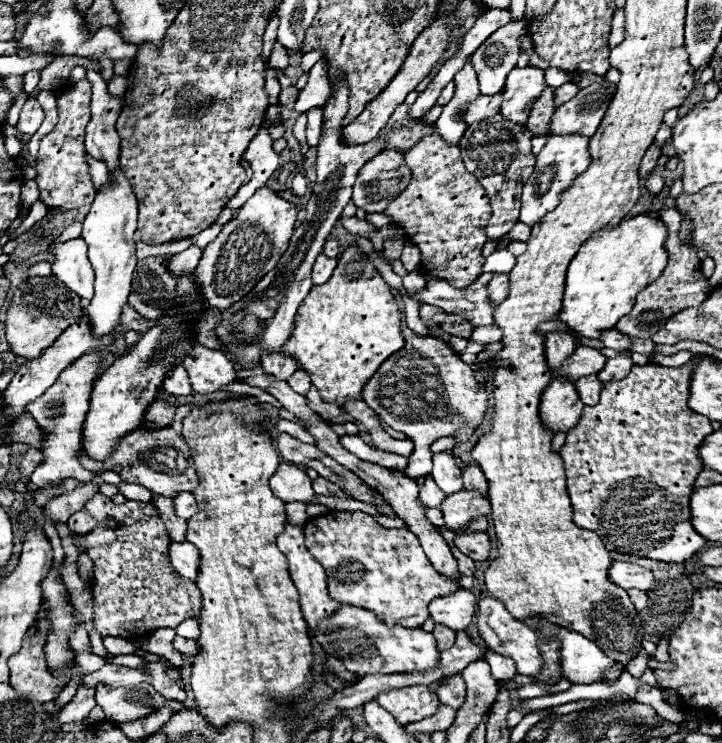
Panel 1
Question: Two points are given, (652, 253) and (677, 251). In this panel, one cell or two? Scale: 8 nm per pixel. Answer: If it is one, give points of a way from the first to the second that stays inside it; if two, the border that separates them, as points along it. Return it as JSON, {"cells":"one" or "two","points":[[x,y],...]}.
{"cells":"two","points":[[634,305],[638,293],[662,275],[668,262],[668,252],[665,248],[668,230],[661,218]]}

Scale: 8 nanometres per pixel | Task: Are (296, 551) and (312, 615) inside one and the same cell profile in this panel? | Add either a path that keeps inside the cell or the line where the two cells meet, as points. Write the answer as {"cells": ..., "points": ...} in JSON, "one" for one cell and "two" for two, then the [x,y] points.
{"cells":"one","points":[[306,584]]}

